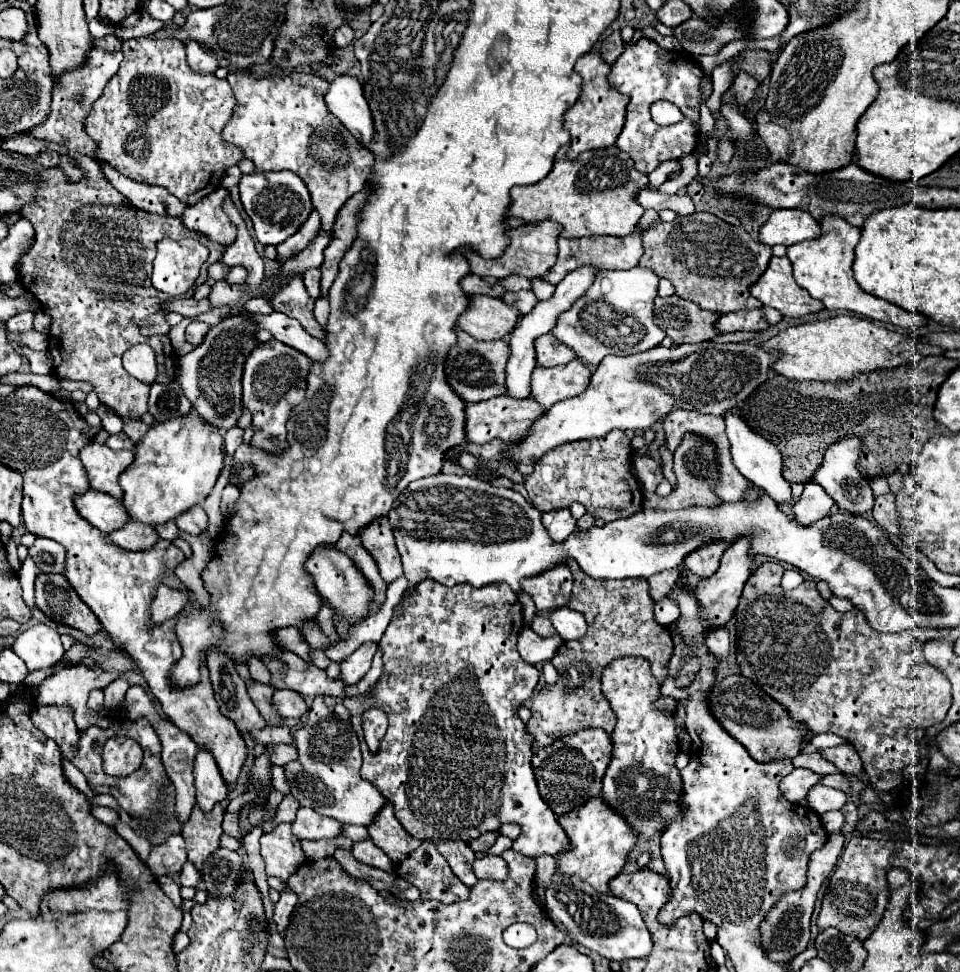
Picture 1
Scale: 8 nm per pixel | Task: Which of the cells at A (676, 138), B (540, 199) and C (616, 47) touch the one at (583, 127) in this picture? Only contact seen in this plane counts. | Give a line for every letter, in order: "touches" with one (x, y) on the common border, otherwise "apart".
A: touches (626, 104)
B: touches (587, 151)
C: touches (602, 59)

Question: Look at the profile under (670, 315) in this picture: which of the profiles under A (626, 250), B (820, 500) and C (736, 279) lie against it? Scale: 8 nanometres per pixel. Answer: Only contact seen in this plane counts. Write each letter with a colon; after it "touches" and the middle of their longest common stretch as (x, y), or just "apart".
A: apart
B: apart
C: touches (696, 304)

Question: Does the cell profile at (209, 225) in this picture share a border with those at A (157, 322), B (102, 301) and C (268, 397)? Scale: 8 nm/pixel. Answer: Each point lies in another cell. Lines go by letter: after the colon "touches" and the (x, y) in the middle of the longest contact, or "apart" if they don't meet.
A: apart
B: touches (188, 228)
C: apart

